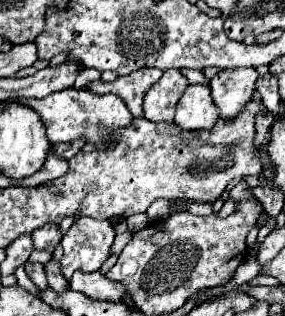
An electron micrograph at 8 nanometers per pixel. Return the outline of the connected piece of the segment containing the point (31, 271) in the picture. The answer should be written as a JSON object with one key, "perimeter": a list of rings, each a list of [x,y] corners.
{"perimeter":[[[24,263],[24,269],[26,269],[26,275],[34,281],[36,287],[40,287],[40,289],[46,289],[48,287],[44,265],[42,263]]]}

